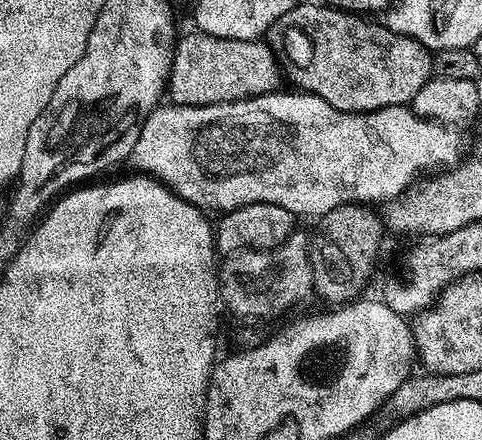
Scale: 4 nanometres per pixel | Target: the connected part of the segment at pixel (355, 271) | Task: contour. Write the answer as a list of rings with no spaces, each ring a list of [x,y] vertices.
[[[368,203],[339,205],[315,222],[316,234],[313,232],[310,237],[312,288],[315,296],[329,301],[329,306],[339,307],[357,300],[372,277],[380,240],[386,236],[381,214],[372,209],[375,208]]]

